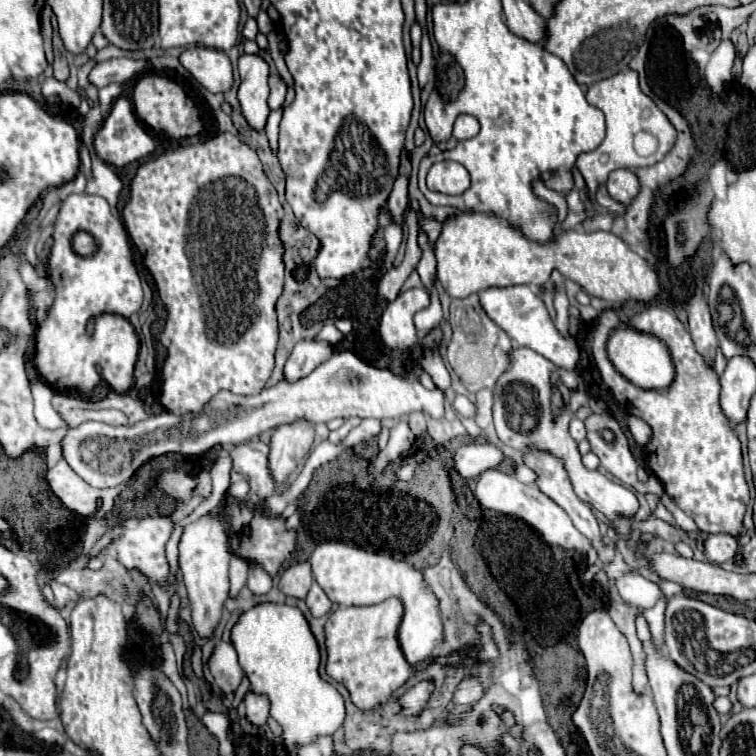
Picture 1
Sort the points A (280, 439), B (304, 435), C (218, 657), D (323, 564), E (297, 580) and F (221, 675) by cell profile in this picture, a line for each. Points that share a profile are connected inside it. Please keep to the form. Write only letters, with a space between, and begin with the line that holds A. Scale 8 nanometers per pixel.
A B
C F
D
E

